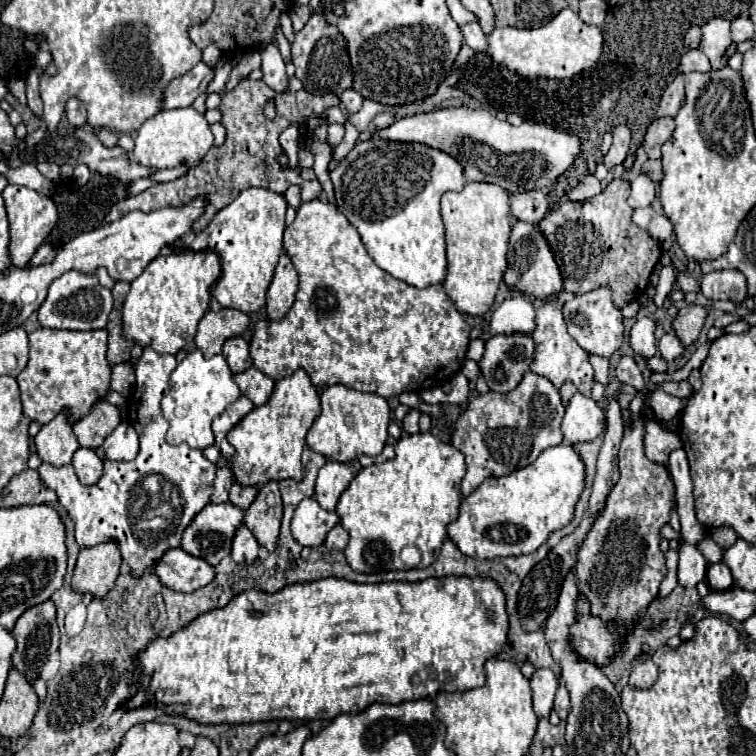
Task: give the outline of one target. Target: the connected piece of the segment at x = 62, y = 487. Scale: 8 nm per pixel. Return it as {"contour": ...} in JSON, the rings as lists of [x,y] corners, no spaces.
{"contour":[[[144,347],[136,363],[136,387],[128,403],[128,423],[140,437],[136,459],[104,461],[104,475],[90,487],[78,481],[70,465],[52,467],[42,463],[38,467],[42,485],[56,491],[58,503],[74,521],[76,543],[80,547],[94,547],[114,541],[132,577],[142,577],[146,569],[156,567],[168,549],[182,545],[184,529],[210,503],[212,495],[216,465],[200,449],[190,449],[186,443],[170,445],[166,441],[170,423],[162,413],[160,401],[170,391],[170,373],[174,369],[174,355],[160,355],[152,347]]]}

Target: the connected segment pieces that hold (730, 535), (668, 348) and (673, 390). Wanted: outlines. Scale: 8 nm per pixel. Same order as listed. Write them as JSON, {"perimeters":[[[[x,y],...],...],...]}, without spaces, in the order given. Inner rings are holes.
{"perimeters":[[[[714,527],[710,531],[710,537],[722,547],[722,549],[728,549],[730,545],[734,545],[734,541],[738,539],[736,531],[732,527]]],[[[666,335],[666,337],[660,339],[658,349],[660,349],[660,353],[662,353],[662,357],[664,357],[666,361],[674,361],[678,355],[682,355],[684,345],[680,343],[678,337],[670,337],[670,335]]],[[[664,381],[660,385],[660,389],[674,395],[674,397],[680,397],[680,399],[690,399],[694,393],[694,389],[688,381]]]]}

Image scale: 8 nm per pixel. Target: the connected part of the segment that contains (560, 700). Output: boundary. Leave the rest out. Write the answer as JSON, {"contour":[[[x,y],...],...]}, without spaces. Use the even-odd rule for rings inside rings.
{"contour":[[[562,683],[558,687],[556,699],[554,699],[554,709],[558,711],[560,719],[566,719],[566,715],[570,713],[570,695],[568,695],[568,691],[566,691],[566,687]]]}

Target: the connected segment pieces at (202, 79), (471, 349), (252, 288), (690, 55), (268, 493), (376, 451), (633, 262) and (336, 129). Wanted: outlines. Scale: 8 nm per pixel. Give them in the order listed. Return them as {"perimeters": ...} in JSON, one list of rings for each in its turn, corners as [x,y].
{"perimeters":[[[[200,61],[186,75],[180,75],[166,85],[160,99],[160,109],[190,107],[194,99],[206,89],[210,79],[212,79],[212,69]]],[[[474,339],[474,341],[468,345],[466,357],[472,359],[472,361],[480,361],[480,359],[484,357],[484,341],[482,341],[482,339]]],[[[250,187],[242,191],[230,205],[220,209],[210,225],[190,243],[192,251],[214,251],[220,257],[222,273],[214,283],[212,297],[230,309],[254,313],[264,307],[266,291],[274,275],[274,267],[282,253],[282,235],[286,199],[270,189]]],[[[700,49],[684,53],[684,57],[680,59],[680,73],[684,75],[684,73],[690,73],[690,71],[700,71],[700,73],[710,71],[710,61]]],[[[266,483],[250,509],[246,509],[244,525],[254,533],[258,543],[268,551],[274,551],[278,545],[282,521],[282,495],[278,491],[278,483]]],[[[344,385],[326,387],[320,395],[322,413],[312,423],[306,443],[310,449],[320,451],[324,457],[334,461],[352,461],[360,455],[380,455],[388,439],[390,425],[390,407],[388,401],[374,393],[362,393],[356,389],[348,389]]],[[[614,179],[600,195],[580,205],[580,217],[576,223],[572,221],[572,201],[562,203],[540,221],[540,229],[560,265],[566,291],[582,295],[606,285],[614,293],[612,299],[616,307],[624,307],[638,299],[638,295],[648,287],[650,275],[660,261],[662,247],[658,239],[632,221],[632,207],[626,201],[628,189],[630,185],[624,179]]],[[[328,123],[328,135],[330,135],[330,143],[334,147],[338,147],[340,141],[342,141],[342,137],[344,137],[344,125],[340,125],[340,123]]]]}

